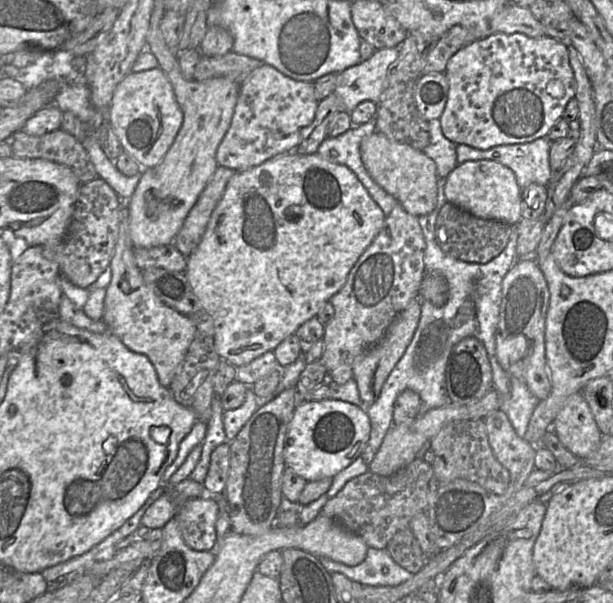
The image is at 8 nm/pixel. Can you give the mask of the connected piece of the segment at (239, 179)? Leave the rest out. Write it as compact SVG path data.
M291 151L288 153L277 155L258 166L237 171L229 180L221 200L213 210L206 231L200 243L198 244L197 248L193 251L193 253L187 257L187 267L185 270L185 275L190 283L193 293L198 298L202 308L212 317L214 327L214 347L219 357L226 359L234 367L246 365L250 363L253 359L264 354L265 352L275 350L275 348L284 339L294 334L303 323L305 323L306 321L310 320L313 317L317 317L319 310L324 306L324 304L326 302L329 302L332 296L335 295L344 286L347 277L349 275L349 272L351 271L356 261L359 259L359 257L364 253L367 247L373 242L373 240L381 231L385 222L385 218L386 216L384 215L382 209L372 199L366 188L348 167L340 164L331 163L323 159L317 153L310 155L302 155L298 154L295 151Z

